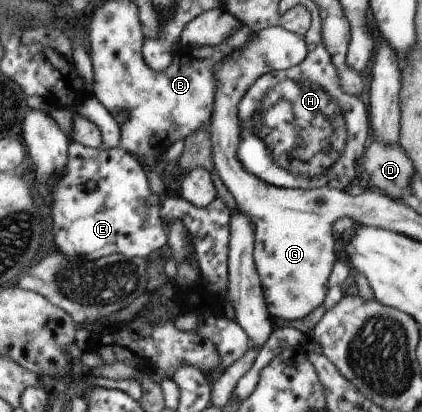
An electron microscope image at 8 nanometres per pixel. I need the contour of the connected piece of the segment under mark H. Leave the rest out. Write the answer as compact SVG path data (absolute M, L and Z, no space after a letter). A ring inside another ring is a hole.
M317 22L309 23L303 35L307 49L305 59L291 69L257 77L237 103L240 142L236 157L245 171L275 187L319 188L319 179L325 179L328 187L343 190L355 177L355 158L362 157L365 141L370 138L367 107L360 97L343 93L321 41L320 26L316 27ZM299 175L321 177L301 179Z

